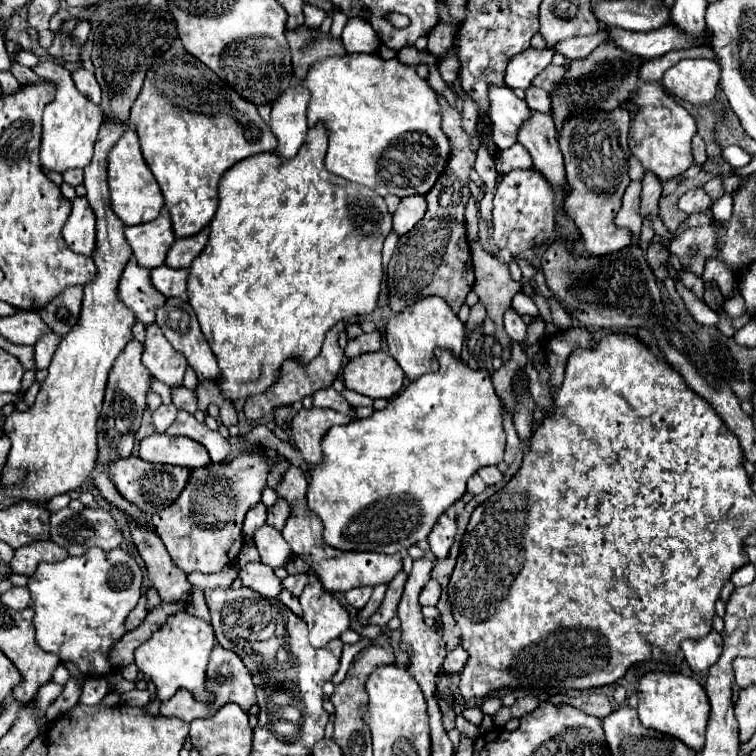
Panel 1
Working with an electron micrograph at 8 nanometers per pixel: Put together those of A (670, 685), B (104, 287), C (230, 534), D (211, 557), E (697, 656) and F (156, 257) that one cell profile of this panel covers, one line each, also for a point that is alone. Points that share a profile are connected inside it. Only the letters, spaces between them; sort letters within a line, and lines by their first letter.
A
B
C D
E
F

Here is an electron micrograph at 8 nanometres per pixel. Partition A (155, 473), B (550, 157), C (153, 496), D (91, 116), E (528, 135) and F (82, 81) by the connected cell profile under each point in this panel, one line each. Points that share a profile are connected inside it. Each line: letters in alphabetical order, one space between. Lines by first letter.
A C
B E
D
F

